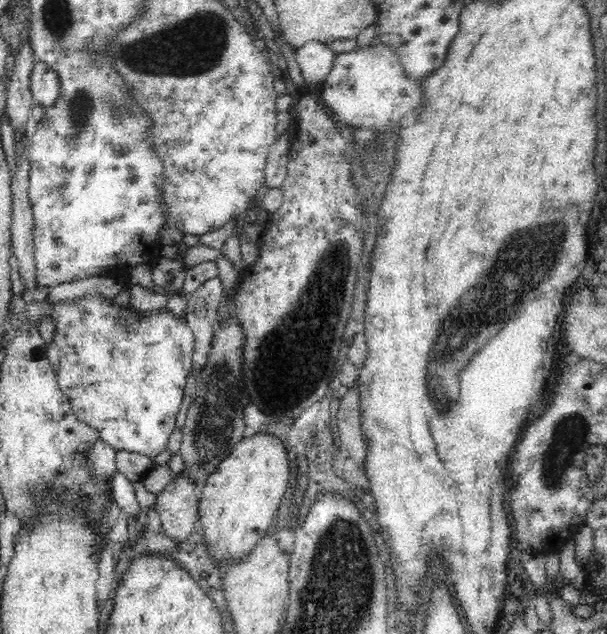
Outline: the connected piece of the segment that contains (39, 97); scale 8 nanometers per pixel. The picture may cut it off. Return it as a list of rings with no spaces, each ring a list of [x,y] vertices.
[[[36,61],[36,67],[30,78],[33,100],[45,108],[52,106],[60,96],[60,80],[59,75],[52,68],[48,68],[46,63]]]

